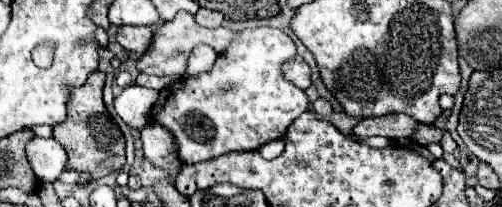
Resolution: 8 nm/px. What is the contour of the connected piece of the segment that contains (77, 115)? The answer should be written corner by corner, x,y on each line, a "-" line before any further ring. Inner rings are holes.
101,71
91,73
87,83
71,93
71,99
67,103
67,119
53,127
55,141
59,141
69,155
67,169
87,171
95,179
119,171
125,165
125,139
113,117
105,109
103,85
105,85
105,73

